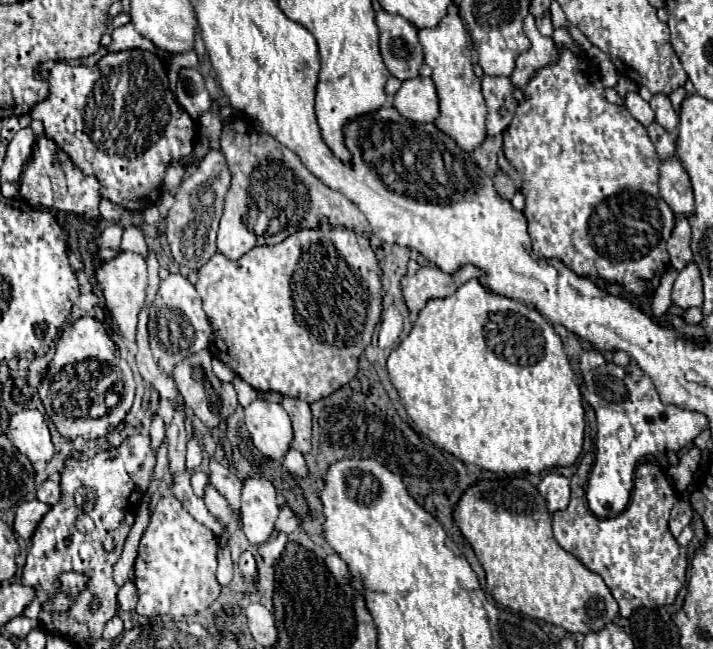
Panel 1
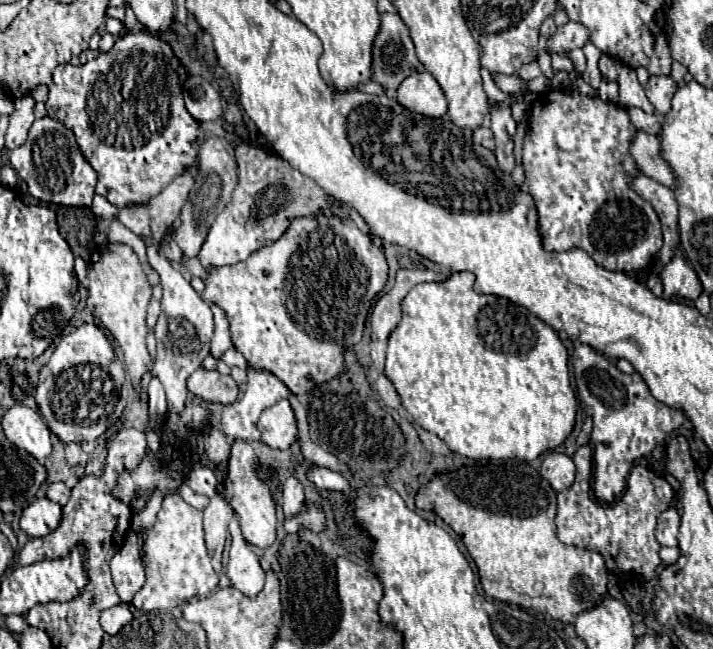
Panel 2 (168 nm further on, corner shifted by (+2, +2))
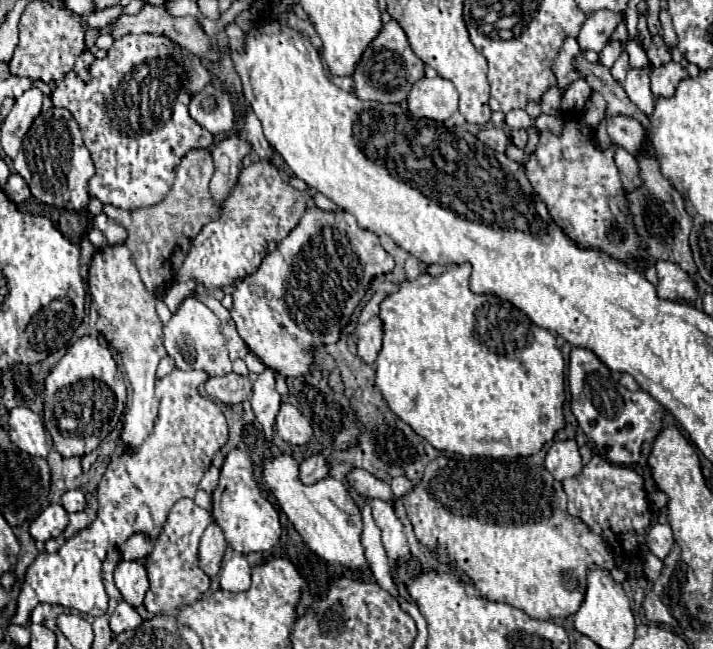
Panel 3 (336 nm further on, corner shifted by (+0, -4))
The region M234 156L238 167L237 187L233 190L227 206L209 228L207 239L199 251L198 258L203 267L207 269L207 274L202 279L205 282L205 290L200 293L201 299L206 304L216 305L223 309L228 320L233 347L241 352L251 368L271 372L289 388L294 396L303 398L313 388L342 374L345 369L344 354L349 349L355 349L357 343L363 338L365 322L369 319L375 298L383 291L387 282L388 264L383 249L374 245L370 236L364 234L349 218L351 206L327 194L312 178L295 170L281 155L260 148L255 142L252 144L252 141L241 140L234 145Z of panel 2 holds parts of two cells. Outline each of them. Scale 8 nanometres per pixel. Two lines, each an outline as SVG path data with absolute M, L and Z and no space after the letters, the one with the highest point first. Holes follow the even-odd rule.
M241 140L234 145L234 156L238 167L237 187L209 228L207 239L199 251L198 258L205 269L231 266L246 260L255 250L279 240L296 218L328 212L343 221L350 219L351 206L327 194L281 155L260 148L255 142Z
M324 212L318 215L304 218L296 218L291 222L285 234L276 242L262 246L259 250L255 250L246 260L231 265L222 266L220 268L207 269L207 274L203 278L205 282L205 290L200 295L201 299L209 305L216 305L222 308L228 320L231 341L235 350L241 352L245 357L247 364L254 370L265 370L274 374L289 388L294 396L303 398L306 393L313 390L318 385L329 382L333 378L342 374L345 369L344 354L349 349L355 349L357 343L363 338L365 331L365 322L369 319L370 311L374 305L375 298L383 291L388 276L388 264L385 259L383 249L374 245L370 236L364 234L357 228L352 219L344 220L331 213Z

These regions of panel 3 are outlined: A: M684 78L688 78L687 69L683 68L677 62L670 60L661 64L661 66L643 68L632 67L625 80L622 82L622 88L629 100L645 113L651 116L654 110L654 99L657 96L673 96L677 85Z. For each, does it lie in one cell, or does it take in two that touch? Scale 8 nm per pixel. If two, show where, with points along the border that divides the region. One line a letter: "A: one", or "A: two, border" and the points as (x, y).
A: two, border (651, 68), (649, 87), (655, 97)

